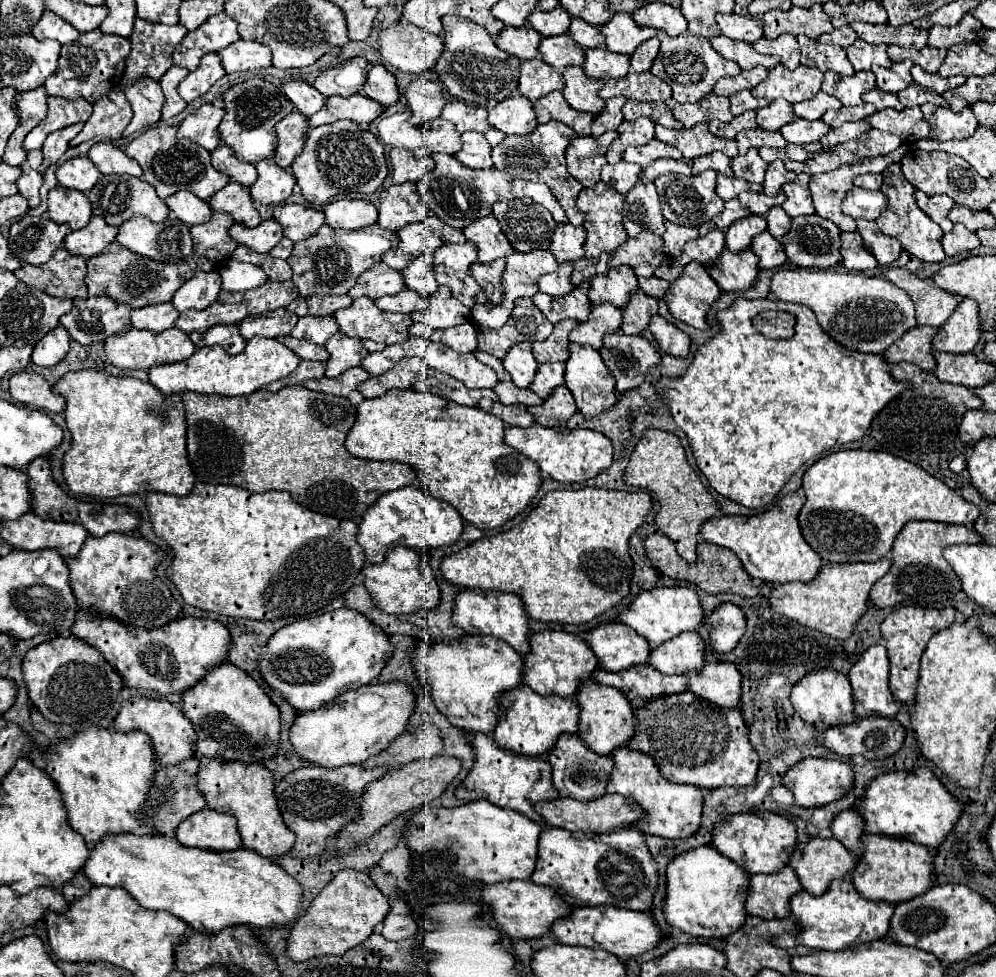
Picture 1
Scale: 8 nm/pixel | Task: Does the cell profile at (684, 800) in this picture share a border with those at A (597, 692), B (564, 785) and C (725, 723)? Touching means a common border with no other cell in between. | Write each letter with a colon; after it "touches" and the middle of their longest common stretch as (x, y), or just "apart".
A: touches (617, 748)
B: touches (611, 773)
C: touches (660, 771)

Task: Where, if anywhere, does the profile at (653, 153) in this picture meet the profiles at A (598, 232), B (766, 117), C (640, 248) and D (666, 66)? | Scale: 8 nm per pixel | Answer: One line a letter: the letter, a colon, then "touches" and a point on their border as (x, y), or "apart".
A: apart
B: apart
C: apart
D: apart

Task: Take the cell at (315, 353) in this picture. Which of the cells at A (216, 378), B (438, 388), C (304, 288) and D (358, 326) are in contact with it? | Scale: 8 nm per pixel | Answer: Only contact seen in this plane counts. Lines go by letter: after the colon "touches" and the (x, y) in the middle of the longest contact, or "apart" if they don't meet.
A: touches (289, 348)
B: apart
C: apart
D: apart

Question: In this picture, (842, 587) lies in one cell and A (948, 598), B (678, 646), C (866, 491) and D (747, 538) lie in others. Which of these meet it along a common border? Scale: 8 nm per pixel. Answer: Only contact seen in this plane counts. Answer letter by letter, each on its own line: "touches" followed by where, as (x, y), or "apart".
A: touches (879, 579)
B: apart
C: touches (856, 562)
D: touches (799, 581)

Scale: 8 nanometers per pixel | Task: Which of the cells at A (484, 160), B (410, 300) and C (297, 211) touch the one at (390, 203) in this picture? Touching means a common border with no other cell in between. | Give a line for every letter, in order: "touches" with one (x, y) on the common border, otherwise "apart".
A: apart
B: apart
C: apart

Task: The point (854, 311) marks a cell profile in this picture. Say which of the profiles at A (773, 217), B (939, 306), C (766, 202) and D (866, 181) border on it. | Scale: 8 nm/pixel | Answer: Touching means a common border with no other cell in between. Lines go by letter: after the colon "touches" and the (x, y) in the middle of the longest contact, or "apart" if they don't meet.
A: apart
B: touches (907, 293)
C: apart
D: apart

